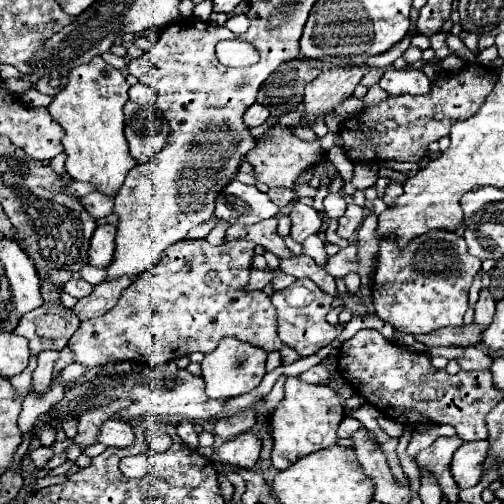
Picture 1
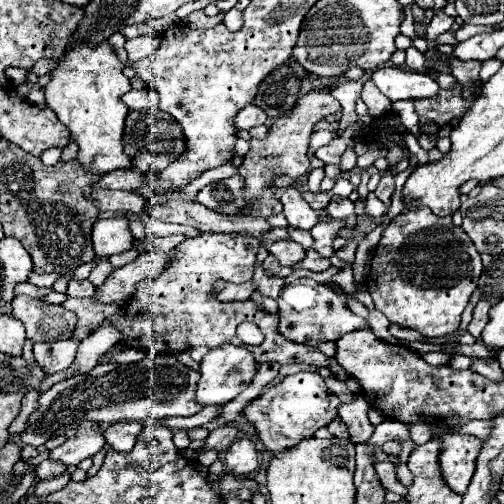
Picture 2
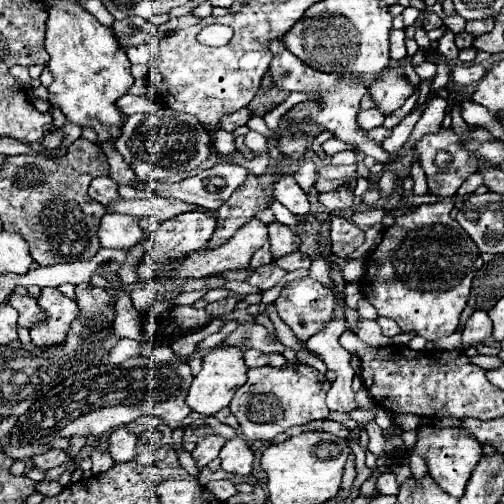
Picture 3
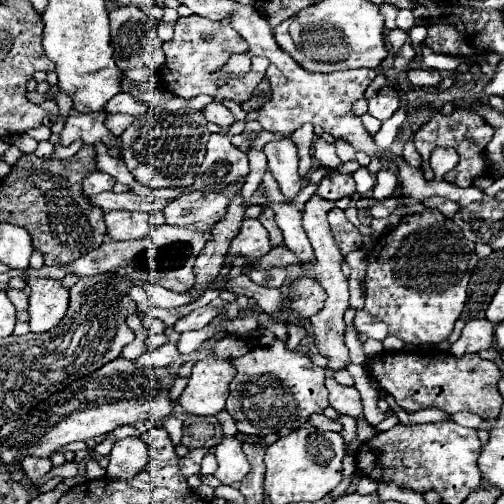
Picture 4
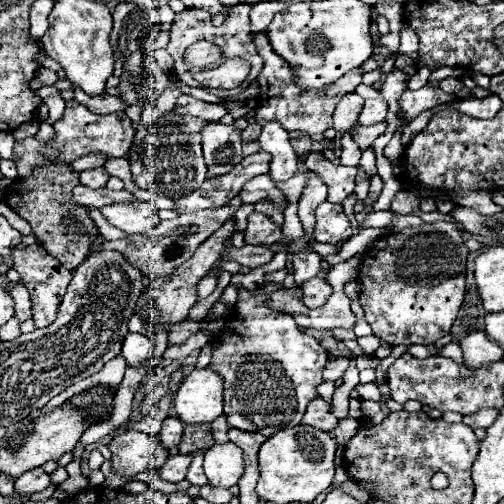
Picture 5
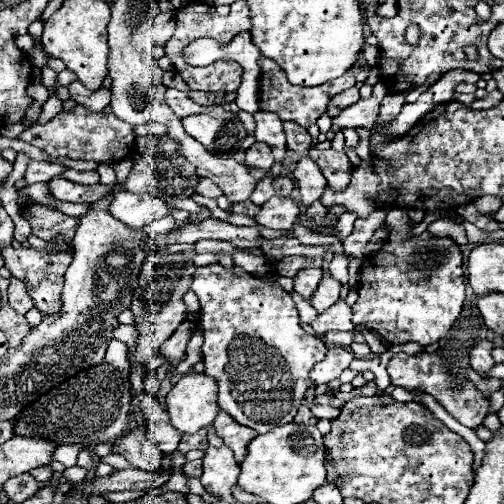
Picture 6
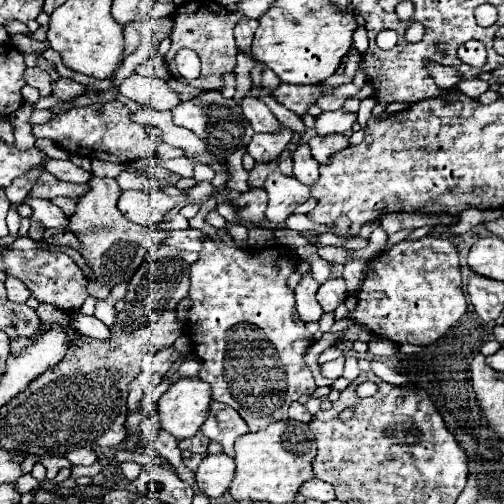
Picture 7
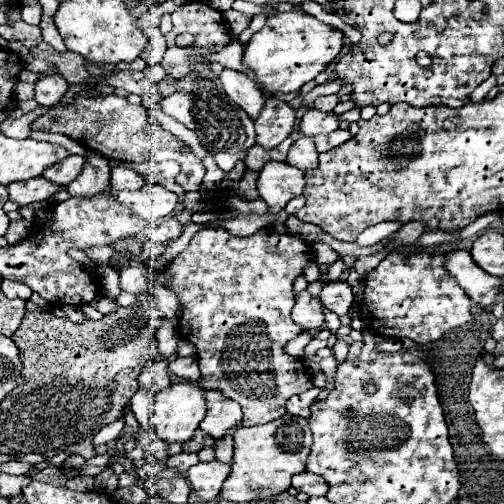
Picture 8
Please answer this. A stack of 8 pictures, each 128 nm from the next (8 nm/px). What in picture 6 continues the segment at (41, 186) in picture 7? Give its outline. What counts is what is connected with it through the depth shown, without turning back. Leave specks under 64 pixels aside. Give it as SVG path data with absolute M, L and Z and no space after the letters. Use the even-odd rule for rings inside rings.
M54 176L50 182L50 192L54 198L60 198L60 200L68 200L68 202L96 202L100 200L102 196L110 194L110 192L116 192L116 190L122 190L120 186L114 188L114 186L104 186L104 184L92 184L92 186L80 186L80 184L74 184L74 182L68 182L66 178L60 178L60 176Z

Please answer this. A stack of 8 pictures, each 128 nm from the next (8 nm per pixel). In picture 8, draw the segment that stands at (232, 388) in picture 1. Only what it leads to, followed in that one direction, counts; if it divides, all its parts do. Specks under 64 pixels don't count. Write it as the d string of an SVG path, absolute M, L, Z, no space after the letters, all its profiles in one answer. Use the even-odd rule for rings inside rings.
M170 384L156 394L152 428L168 444L184 444L206 414L206 400L196 384Z

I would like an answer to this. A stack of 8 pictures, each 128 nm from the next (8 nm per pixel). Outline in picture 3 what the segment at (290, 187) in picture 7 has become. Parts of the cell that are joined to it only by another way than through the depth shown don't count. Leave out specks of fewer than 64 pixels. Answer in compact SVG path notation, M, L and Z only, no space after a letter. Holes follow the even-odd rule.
M252 218L224 246L216 250L192 252L188 260L184 260L184 266L178 270L178 276L198 278L214 272L246 268L254 252L260 250L266 240L268 240L266 224Z

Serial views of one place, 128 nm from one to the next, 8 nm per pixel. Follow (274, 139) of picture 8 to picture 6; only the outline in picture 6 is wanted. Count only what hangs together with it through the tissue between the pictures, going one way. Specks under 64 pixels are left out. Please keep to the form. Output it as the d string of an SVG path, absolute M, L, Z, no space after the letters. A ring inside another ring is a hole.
M252 144L246 150L246 166L256 166L262 170L270 170L270 166L274 164L274 156L272 150L268 148L268 144Z

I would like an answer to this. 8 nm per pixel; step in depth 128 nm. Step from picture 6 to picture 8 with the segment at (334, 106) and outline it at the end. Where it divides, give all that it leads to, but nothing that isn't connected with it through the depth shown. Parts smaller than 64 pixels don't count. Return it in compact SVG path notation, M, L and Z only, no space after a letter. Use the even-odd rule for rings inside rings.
M338 94L318 96L318 98L314 100L314 108L316 108L316 110L322 110L322 112L332 112L336 104L338 104Z

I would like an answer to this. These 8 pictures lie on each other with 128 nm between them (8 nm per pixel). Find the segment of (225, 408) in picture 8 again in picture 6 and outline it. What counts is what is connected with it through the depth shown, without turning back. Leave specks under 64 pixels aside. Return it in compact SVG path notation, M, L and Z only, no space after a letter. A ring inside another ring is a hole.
M222 410L218 412L212 428L216 430L216 436L220 436L224 440L224 444L234 452L236 460L242 462L246 446L256 436L256 430L236 424L236 420L232 420L232 416L228 416L228 412L222 412Z

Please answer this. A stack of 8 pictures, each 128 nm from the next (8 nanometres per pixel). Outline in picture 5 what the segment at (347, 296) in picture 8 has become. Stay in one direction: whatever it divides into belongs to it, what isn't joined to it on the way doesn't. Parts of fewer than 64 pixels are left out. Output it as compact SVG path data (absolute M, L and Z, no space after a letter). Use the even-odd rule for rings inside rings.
M312 278L312 280L304 282L302 290L304 290L302 302L308 308L320 308L320 306L324 306L326 300L328 300L328 296L332 294L332 286L324 278Z

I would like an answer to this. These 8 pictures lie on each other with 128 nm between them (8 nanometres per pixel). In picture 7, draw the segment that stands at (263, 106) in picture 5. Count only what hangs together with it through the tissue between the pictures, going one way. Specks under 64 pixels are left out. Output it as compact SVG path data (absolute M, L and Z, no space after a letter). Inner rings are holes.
M280 84L274 92L274 98L284 104L288 110L296 112L298 116L306 114L308 106L318 100L310 86L294 86L294 84Z

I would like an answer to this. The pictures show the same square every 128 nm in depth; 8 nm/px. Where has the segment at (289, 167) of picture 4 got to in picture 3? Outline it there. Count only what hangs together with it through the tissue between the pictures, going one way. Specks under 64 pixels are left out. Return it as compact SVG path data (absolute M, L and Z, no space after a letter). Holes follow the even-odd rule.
M278 174L278 180L274 184L274 198L282 202L292 214L306 216L310 210L306 192L296 184L292 174Z

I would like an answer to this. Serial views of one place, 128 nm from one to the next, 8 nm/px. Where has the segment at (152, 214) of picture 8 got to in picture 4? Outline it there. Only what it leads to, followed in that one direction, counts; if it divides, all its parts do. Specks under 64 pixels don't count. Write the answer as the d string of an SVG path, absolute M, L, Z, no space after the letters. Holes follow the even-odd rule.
M108 212L104 214L104 222L114 240L138 240L152 230L148 212Z

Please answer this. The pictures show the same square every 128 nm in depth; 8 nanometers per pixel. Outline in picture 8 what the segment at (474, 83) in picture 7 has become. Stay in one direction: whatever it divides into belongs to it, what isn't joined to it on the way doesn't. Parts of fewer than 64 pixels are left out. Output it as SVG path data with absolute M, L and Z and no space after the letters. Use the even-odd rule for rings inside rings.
M492 74L488 80L484 80L484 82L470 94L470 100L472 100L472 102L482 102L482 100L486 98L486 94L488 94L494 86L496 86L496 76Z

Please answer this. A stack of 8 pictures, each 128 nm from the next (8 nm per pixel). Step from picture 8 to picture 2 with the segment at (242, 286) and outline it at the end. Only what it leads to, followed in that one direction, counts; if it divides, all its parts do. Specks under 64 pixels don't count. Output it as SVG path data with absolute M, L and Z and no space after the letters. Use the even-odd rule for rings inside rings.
M316 372L296 374L296 382L272 382L264 388L262 396L248 402L244 418L256 428L258 440L274 454L296 446L300 440L314 436L322 426L328 426L338 414L338 398L324 386L324 378Z

